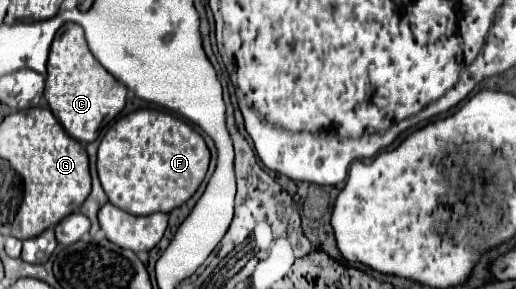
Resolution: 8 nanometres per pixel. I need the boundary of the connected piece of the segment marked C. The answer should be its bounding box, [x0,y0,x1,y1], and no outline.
[44,22,126,142]

